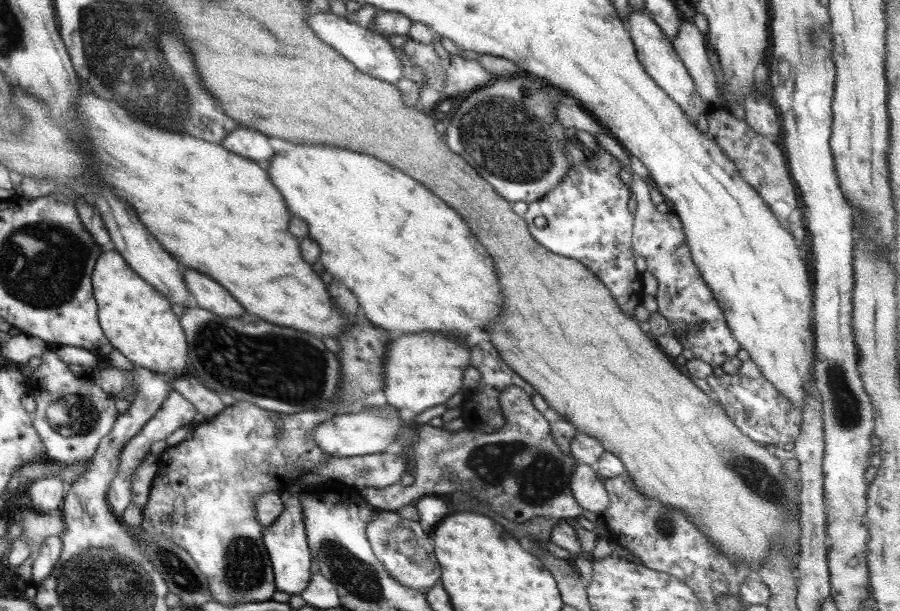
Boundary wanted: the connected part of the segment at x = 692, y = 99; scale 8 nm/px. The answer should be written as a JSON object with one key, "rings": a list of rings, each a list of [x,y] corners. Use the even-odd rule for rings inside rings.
{"rings":[[[633,11],[626,14],[625,25],[630,34],[637,60],[643,66],[644,72],[655,82],[663,93],[675,102],[679,109],[690,118],[689,122],[695,123],[698,115],[704,110],[707,111],[707,105],[701,101],[699,94],[695,93],[695,84],[689,77],[687,70],[681,63],[678,54],[672,48],[670,40],[661,32],[661,29],[650,19],[645,11]]]}

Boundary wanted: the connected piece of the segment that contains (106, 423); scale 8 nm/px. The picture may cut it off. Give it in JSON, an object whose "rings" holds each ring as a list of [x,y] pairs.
{"rings":[[[54,348],[42,353],[37,368],[32,369],[27,379],[28,394],[33,396],[36,409],[34,425],[49,460],[75,464],[88,461],[95,452],[97,443],[113,426],[119,416],[114,407],[114,396],[104,393],[94,384],[91,375],[76,377],[54,353]]]}

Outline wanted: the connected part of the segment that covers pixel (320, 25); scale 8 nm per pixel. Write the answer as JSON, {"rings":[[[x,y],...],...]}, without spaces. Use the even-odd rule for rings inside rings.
{"rings":[[[308,8],[306,21],[319,40],[322,40],[334,51],[337,51],[358,72],[392,85],[395,85],[402,78],[401,64],[399,64],[396,50],[383,35],[356,24],[351,24],[345,17],[341,18],[332,13],[329,14],[327,11],[309,14]]]}

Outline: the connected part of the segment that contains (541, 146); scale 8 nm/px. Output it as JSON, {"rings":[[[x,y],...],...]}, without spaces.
{"rings":[[[525,76],[511,80],[495,80],[491,86],[473,92],[465,98],[465,102],[459,104],[455,116],[449,120],[449,126],[445,130],[445,144],[449,144],[449,150],[459,156],[463,152],[463,160],[494,188],[494,193],[502,200],[509,204],[534,204],[565,176],[571,166],[564,144],[565,141],[572,141],[572,137],[559,125],[559,120],[554,115],[555,102],[561,95],[557,90],[552,92],[552,88],[549,88],[549,92],[541,90],[533,80]]]}

